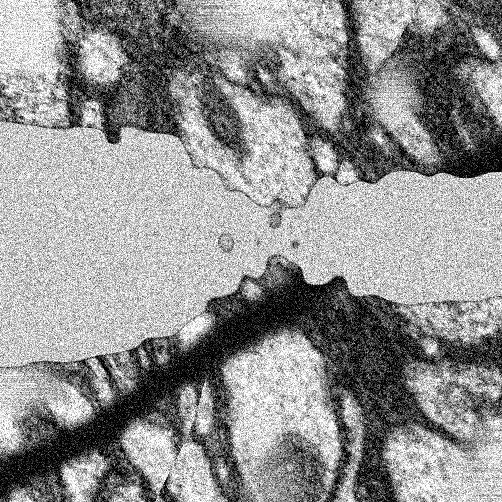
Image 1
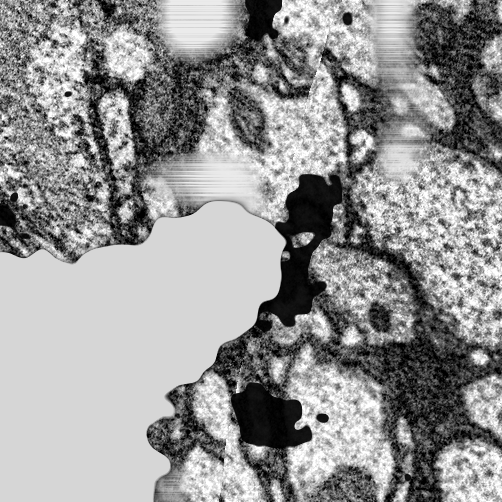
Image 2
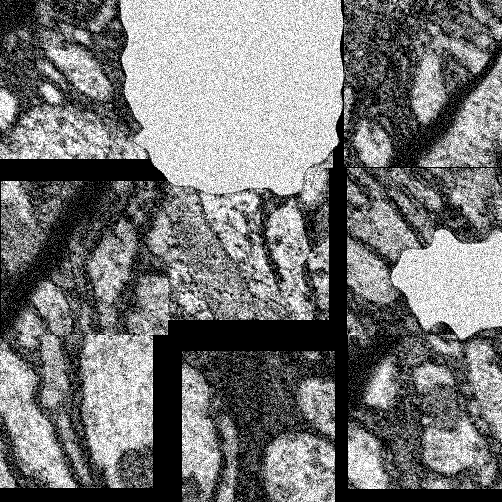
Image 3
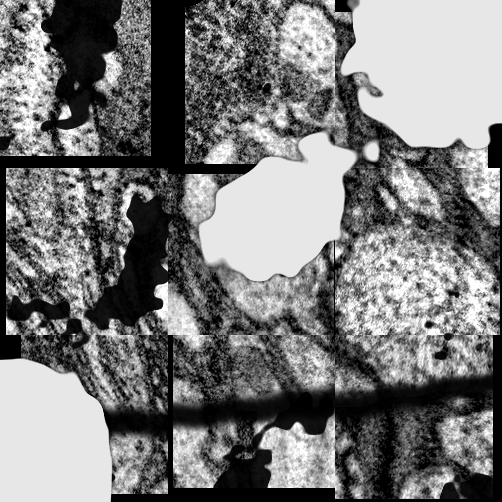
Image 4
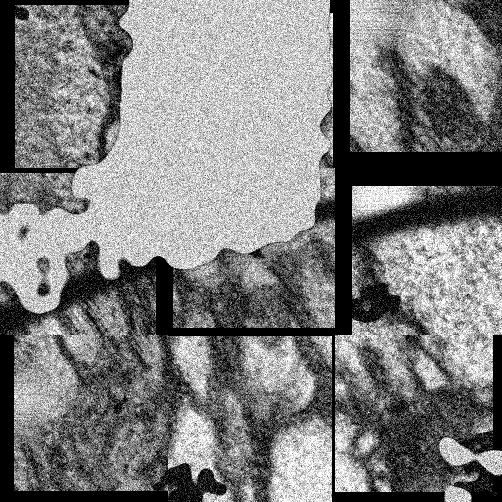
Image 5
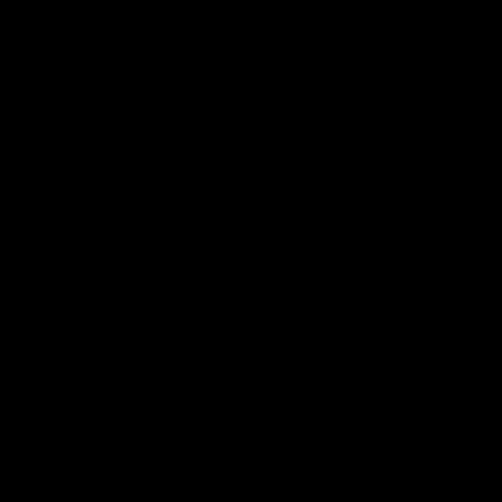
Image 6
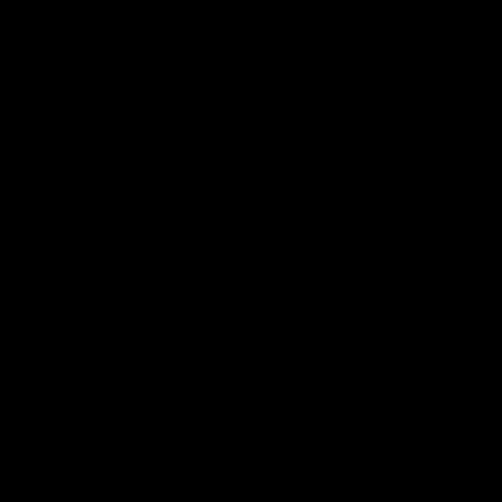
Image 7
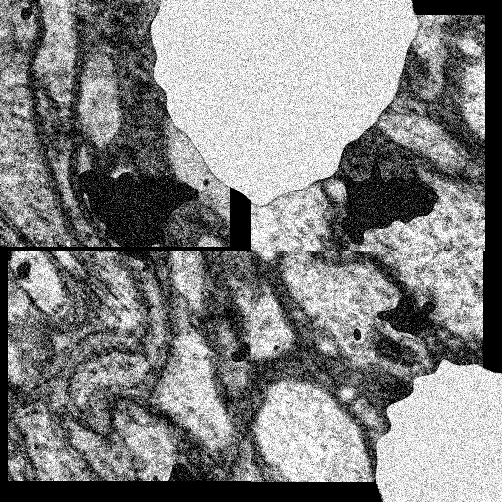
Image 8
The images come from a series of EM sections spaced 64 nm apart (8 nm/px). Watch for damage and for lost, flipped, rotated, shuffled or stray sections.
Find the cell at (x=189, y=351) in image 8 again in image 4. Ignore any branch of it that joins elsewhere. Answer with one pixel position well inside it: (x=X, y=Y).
(x=180, y=439)

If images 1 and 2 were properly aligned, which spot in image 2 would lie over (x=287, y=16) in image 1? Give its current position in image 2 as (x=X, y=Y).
(x=312, y=13)

